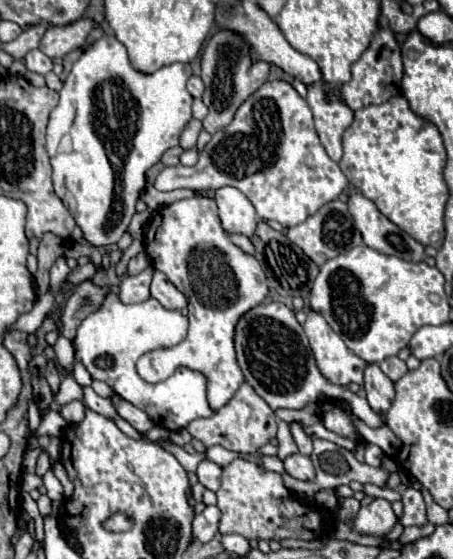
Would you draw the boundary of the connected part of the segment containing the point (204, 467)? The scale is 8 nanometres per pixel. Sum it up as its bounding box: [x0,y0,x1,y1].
[198,461,222,491]

